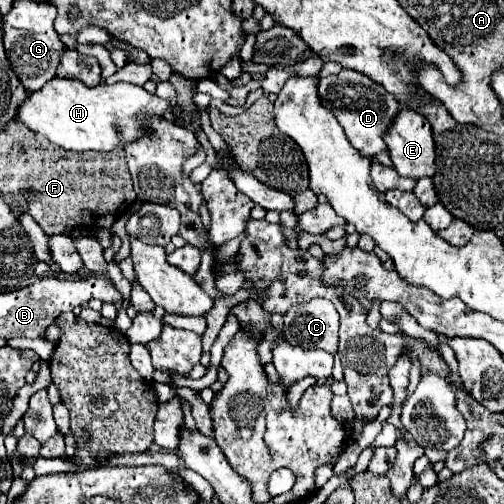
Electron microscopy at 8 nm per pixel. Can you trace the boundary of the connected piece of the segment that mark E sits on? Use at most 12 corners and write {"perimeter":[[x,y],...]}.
{"perimeter":[[402,109],[384,139],[402,177],[436,173],[424,115]]}

